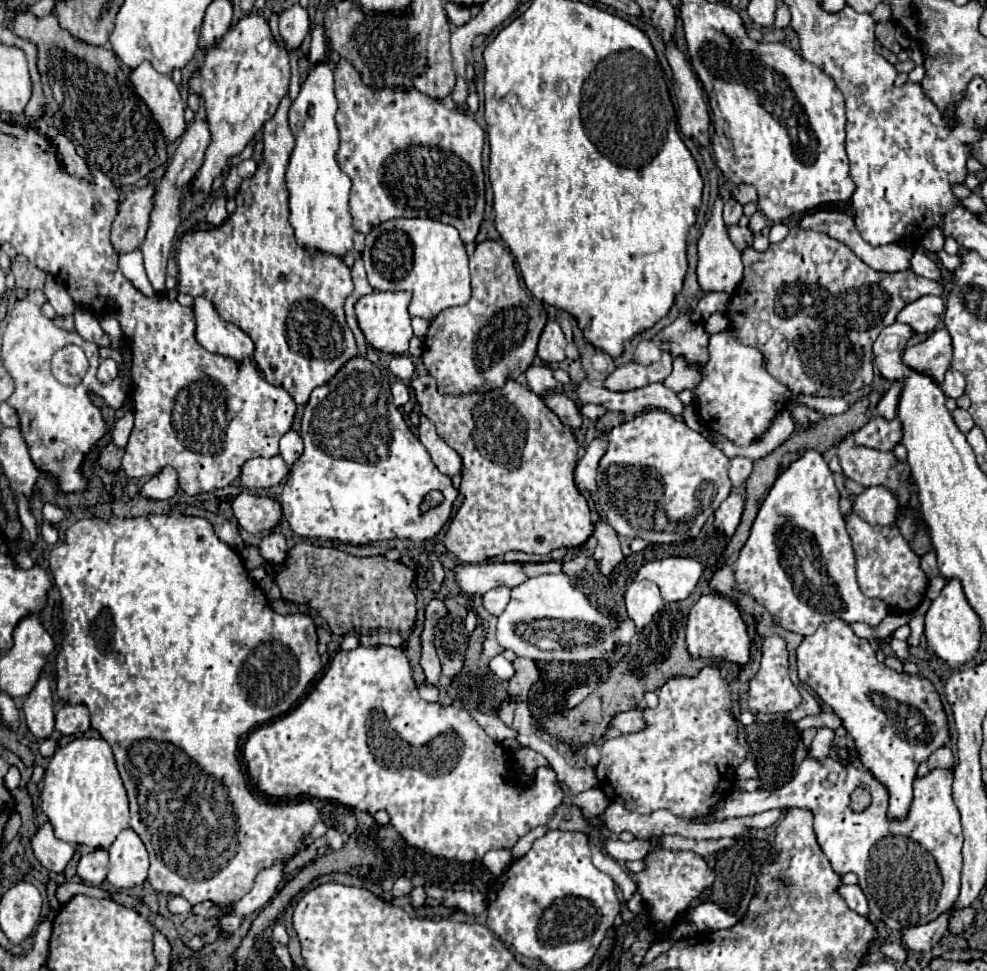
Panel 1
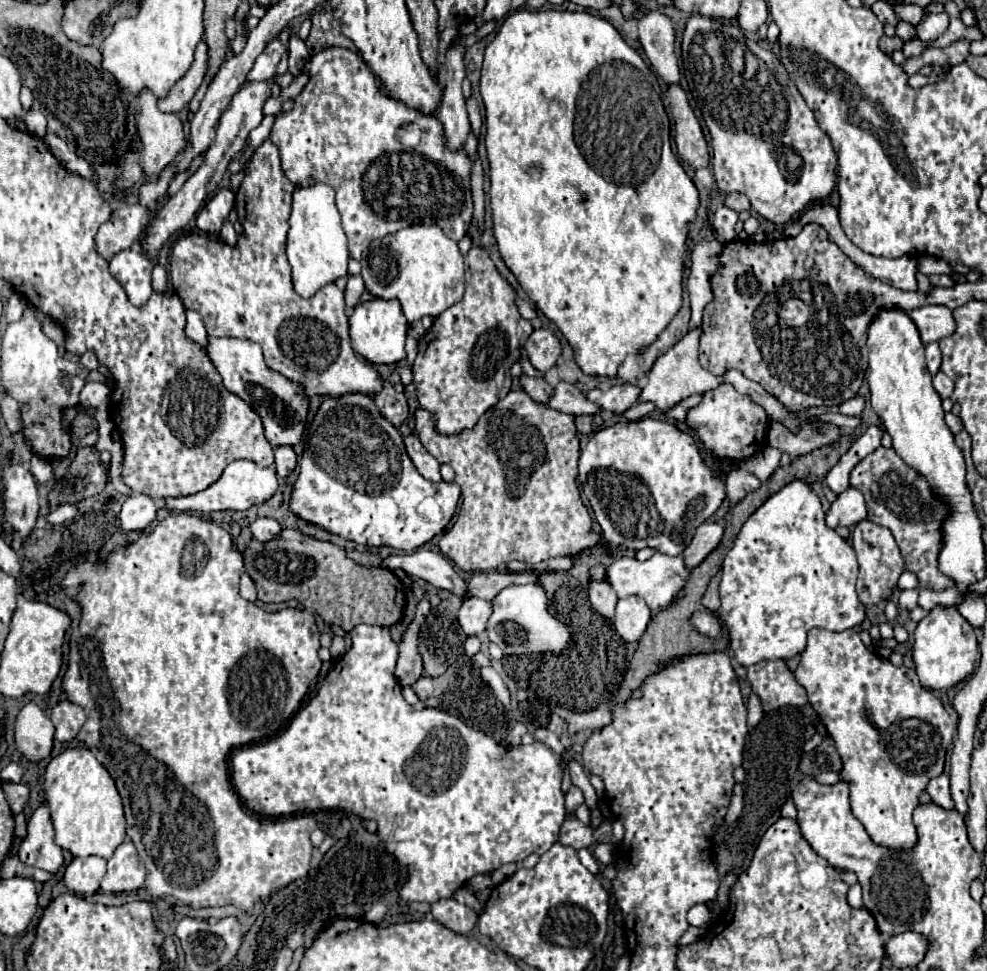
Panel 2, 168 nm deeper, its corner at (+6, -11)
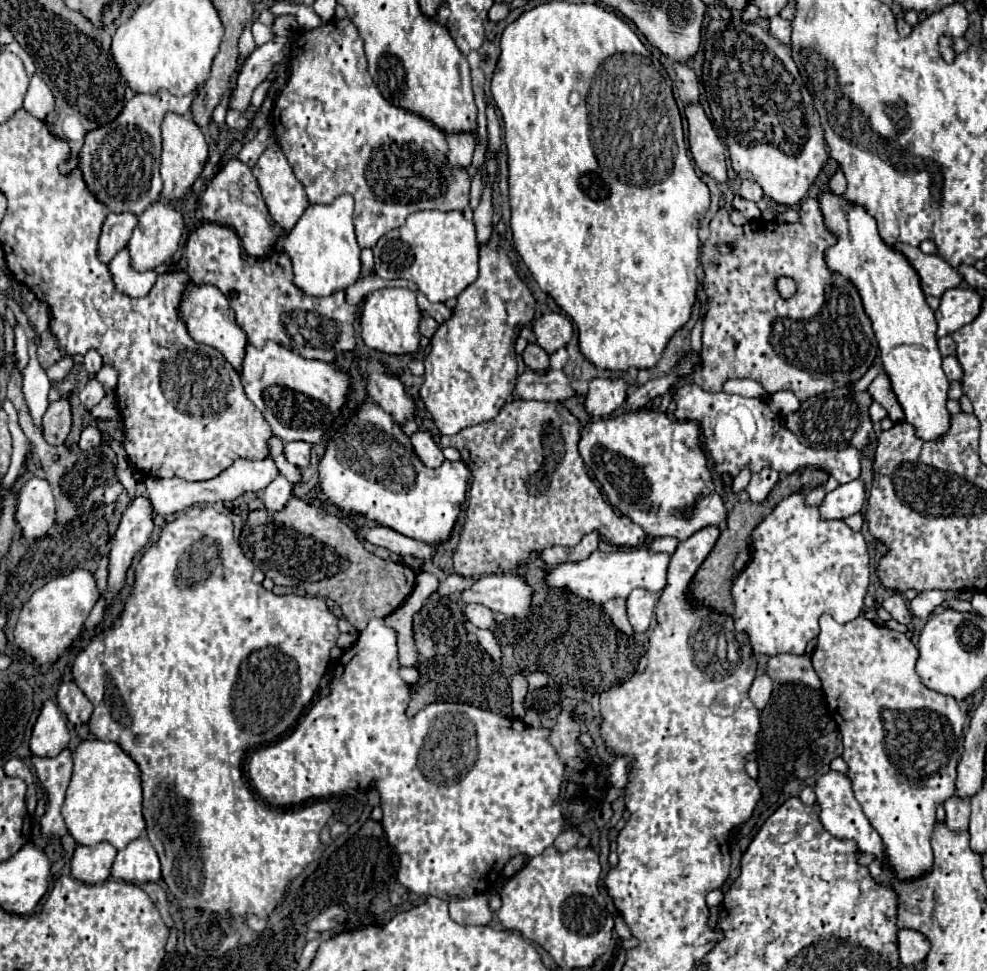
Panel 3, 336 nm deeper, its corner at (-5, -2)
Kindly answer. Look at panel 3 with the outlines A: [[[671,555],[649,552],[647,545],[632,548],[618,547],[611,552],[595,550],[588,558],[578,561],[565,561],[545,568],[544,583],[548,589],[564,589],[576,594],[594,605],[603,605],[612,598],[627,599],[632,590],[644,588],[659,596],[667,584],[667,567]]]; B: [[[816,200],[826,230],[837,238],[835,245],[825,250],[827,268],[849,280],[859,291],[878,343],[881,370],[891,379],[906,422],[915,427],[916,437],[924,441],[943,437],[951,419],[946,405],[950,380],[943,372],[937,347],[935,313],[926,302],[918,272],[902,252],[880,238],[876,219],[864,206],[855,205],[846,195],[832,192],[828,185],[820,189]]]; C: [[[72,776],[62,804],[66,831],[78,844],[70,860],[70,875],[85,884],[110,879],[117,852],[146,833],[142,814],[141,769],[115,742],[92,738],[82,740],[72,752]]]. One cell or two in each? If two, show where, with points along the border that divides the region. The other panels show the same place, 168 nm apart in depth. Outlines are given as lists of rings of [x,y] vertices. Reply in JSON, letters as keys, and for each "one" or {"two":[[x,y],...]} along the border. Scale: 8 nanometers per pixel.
{"A":"one","B":"one","C":{"two":[[78,845],[93,845],[99,841],[108,841],[118,850]]}}

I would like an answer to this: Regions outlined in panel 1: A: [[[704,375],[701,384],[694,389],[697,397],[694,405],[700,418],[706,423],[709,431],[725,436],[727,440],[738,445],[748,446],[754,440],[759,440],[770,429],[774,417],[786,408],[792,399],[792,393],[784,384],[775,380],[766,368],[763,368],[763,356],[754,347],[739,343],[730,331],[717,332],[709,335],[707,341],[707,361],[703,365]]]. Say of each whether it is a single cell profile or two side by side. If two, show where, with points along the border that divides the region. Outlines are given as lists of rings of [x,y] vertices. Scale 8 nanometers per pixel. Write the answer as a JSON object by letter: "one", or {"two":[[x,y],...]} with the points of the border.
{"A":"one"}

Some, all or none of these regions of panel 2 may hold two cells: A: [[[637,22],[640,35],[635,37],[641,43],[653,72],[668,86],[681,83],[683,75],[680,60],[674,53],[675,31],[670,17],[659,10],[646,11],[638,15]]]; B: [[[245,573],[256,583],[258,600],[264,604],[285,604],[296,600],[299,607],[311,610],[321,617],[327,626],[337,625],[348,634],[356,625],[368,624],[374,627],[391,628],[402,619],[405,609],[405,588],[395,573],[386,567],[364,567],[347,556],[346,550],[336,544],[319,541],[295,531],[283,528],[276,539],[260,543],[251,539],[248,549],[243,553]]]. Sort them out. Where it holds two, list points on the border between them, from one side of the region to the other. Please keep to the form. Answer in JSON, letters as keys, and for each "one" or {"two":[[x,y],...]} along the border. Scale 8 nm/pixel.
{"A":"one","B":"one"}

